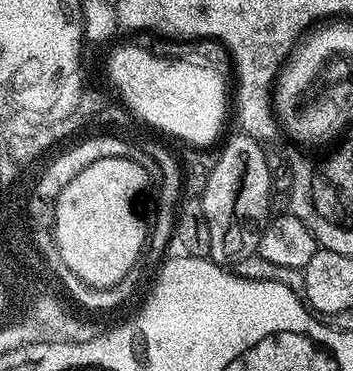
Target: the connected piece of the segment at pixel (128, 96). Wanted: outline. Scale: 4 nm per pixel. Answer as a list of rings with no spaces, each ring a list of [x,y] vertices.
[[[117,47],[109,55],[105,71],[109,74],[108,86],[117,91],[120,102],[125,102],[143,122],[197,147],[222,138],[225,79],[215,68],[189,59],[164,59],[145,47]]]

